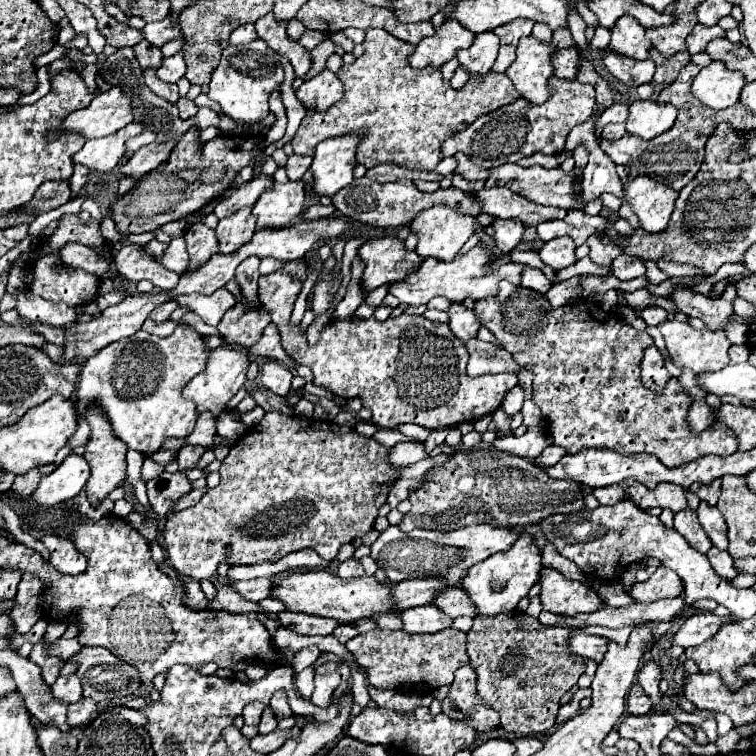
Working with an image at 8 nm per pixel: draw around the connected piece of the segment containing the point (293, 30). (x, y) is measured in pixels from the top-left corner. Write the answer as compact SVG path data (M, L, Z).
M295 18L287 22L287 36L289 36L291 40L299 40L305 30L307 30L307 28L305 28L299 20L295 20Z

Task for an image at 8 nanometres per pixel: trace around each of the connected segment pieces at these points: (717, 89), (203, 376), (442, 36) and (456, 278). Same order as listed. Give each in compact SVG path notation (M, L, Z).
M721 62L705 66L691 84L691 94L709 108L721 110L739 102L739 92L745 86L743 74L729 70Z
M233 346L215 348L215 350L211 350L209 356L207 356L205 370L199 372L199 374L181 390L181 394L183 394L187 400L197 402L197 412L199 412L199 414L211 412L213 416L217 416L217 414L221 414L221 410L227 406L227 402L239 392L239 388L247 382L247 378L245 378L247 366L249 366L249 358L247 358L245 348L233 348Z
M449 18L439 28L435 28L433 36L421 38L415 46L415 52L409 56L409 64L413 68L425 66L441 66L449 58L455 56L455 50L471 46L473 32L465 30L457 20Z
M475 246L467 254L457 254L451 262L437 262L435 258L425 258L423 264L417 270L409 272L403 280L391 282L389 284L389 294L393 294L401 304L421 306L421 304L427 304L435 296L445 296L451 302L463 302L467 298L481 300L485 296L493 296L493 294L497 294L497 284L505 278L509 282L513 282L515 286L521 284L523 264L509 262L509 264L503 264L501 268L497 268L493 272L485 272L483 264L487 264L491 260L493 260L493 252L489 252L483 246Z

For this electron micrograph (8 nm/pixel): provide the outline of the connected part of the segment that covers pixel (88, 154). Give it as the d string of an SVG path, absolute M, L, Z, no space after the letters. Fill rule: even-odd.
M127 124L125 128L117 130L115 134L103 136L103 138L91 138L85 142L85 146L73 154L75 164L83 164L89 170L109 172L117 166L117 162L125 154L125 140L131 136L137 136L141 132L141 124Z

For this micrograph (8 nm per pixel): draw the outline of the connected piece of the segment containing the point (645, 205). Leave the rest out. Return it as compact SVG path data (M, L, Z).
M637 176L623 186L623 200L631 206L645 232L665 230L677 192L647 176Z

